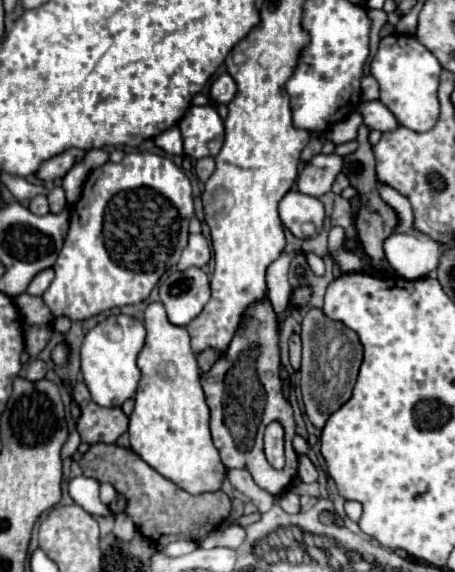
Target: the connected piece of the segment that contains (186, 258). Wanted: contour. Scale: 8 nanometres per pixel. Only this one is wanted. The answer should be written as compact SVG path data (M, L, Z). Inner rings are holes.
M191 234L189 244L177 262L177 270L187 270L191 266L203 268L209 262L209 258L211 258L209 242L203 238L203 234Z

